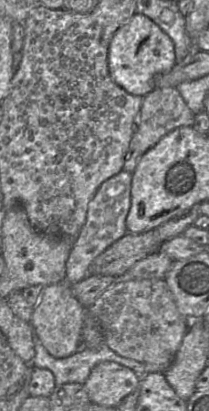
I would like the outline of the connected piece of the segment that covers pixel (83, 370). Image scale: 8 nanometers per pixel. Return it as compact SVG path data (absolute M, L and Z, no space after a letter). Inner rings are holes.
M35 338L35 356L31 365L51 371L58 387L66 383L84 384L92 369L104 361L119 363L132 369L140 377L151 373L148 372L146 364L120 356L106 342L96 348L80 348L66 358L56 358Z

